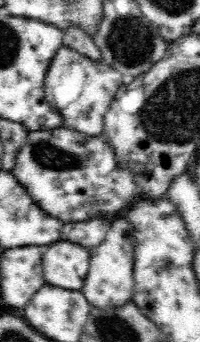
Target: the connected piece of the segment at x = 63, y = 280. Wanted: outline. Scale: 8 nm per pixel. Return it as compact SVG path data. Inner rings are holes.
M65 240L49 246L43 254L45 282L65 290L82 288L89 270L89 252L89 248Z

